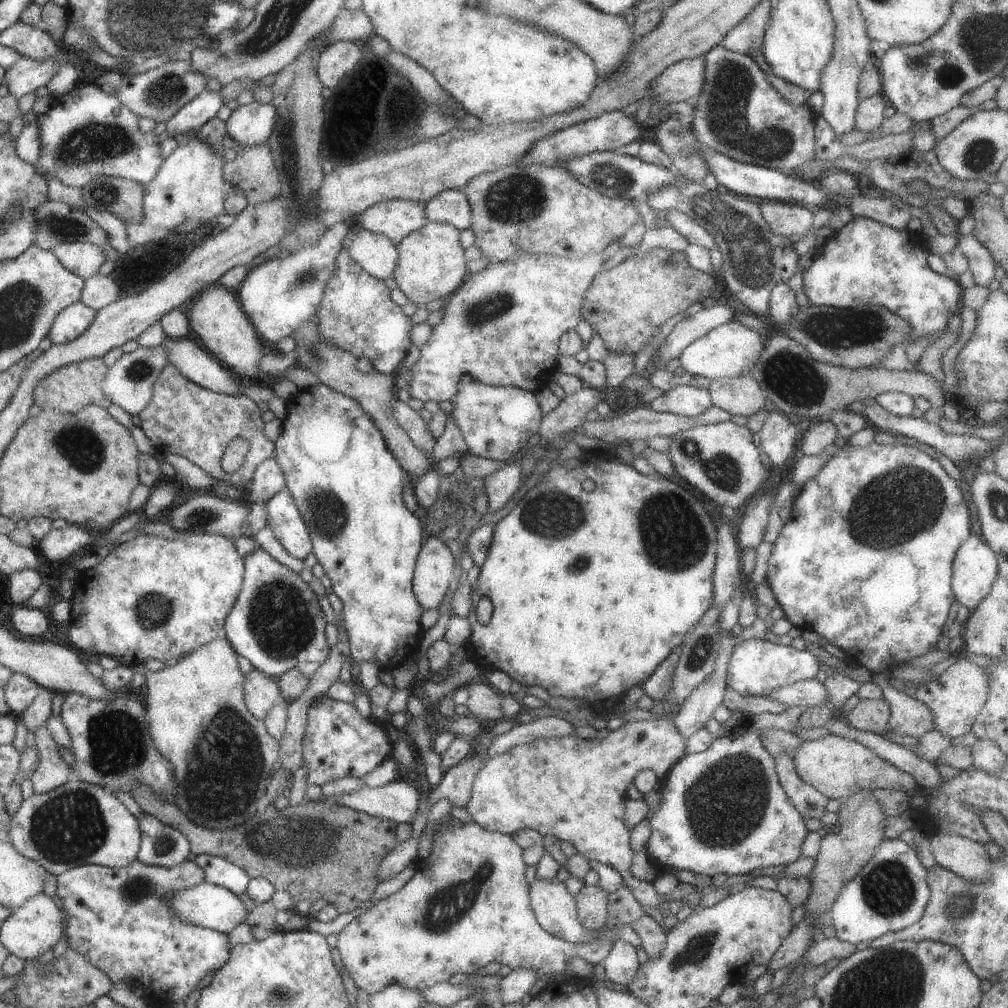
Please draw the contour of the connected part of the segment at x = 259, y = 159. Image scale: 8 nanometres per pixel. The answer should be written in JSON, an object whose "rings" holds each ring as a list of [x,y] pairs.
{"rings":[[[266,142],[260,145],[240,146],[241,150],[236,152],[236,158],[231,162],[225,161],[222,164],[222,177],[227,184],[239,187],[245,195],[248,205],[256,205],[268,201],[270,198],[280,194],[280,182],[278,172]]]}

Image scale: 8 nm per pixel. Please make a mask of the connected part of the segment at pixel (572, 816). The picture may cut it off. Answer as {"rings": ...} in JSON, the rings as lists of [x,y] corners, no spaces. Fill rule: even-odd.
{"rings":[[[639,719],[637,721],[625,721],[621,726],[618,726],[616,729],[610,731],[605,738],[600,739],[591,739],[583,740],[579,737],[539,737],[524,743],[519,743],[518,745],[509,747],[507,750],[504,750],[502,753],[496,754],[491,758],[488,758],[481,766],[477,769],[475,776],[473,777],[469,798],[464,804],[465,812],[471,817],[471,821],[477,823],[481,828],[487,829],[488,831],[497,831],[498,833],[504,835],[510,835],[515,830],[519,828],[530,828],[536,830],[539,834],[551,835],[552,837],[557,838],[559,841],[565,840],[575,847],[575,850],[581,856],[584,856],[589,860],[597,860],[601,864],[607,864],[608,867],[616,870],[622,878],[623,884],[626,884],[626,887],[631,891],[633,898],[641,906],[660,906],[663,902],[676,901],[681,899],[682,902],[685,902],[683,899],[688,895],[690,896],[692,892],[695,891],[693,885],[688,883],[678,882],[676,887],[664,898],[658,896],[654,893],[652,883],[645,883],[643,881],[637,880],[631,876],[629,872],[630,858],[632,857],[632,850],[630,849],[630,830],[625,827],[623,823],[623,811],[625,806],[625,801],[628,799],[626,790],[627,786],[631,784],[637,772],[642,771],[643,769],[652,770],[657,778],[660,780],[663,778],[664,774],[669,770],[671,765],[675,764],[676,760],[679,760],[684,755],[684,746],[685,739],[682,736],[679,736],[679,733],[675,730],[672,720],[663,721],[661,719]]]}

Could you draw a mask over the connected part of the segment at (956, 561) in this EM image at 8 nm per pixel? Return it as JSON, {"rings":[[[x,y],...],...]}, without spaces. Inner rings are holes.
{"rings":[[[977,532],[957,549],[952,562],[951,590],[955,601],[972,611],[987,596],[996,577],[995,553]]]}

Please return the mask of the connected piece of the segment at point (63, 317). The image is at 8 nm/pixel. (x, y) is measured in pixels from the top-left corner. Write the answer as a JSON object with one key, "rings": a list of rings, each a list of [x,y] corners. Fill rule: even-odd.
{"rings":[[[77,300],[55,315],[46,336],[52,345],[69,342],[86,330],[95,313],[96,310]]]}

